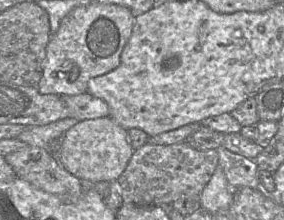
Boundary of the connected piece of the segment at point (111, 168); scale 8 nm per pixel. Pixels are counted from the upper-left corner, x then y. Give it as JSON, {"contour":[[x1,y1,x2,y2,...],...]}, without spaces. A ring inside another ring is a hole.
{"contour":[[108,117,78,122,62,137,56,150,59,164,84,184,117,180,125,171,133,153,128,130]]}

